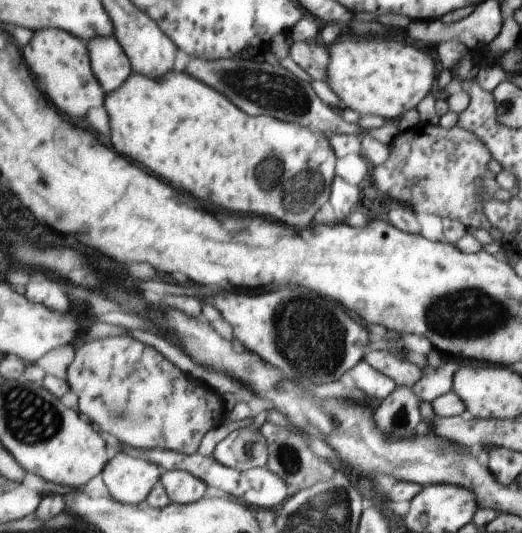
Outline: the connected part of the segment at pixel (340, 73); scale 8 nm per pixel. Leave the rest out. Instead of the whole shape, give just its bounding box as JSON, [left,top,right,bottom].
[288,38,434,120]

